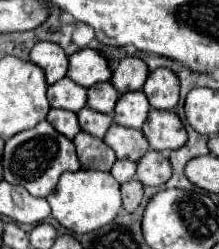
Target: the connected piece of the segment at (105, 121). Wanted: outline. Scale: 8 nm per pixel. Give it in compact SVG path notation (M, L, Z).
M87 106L79 110L77 118L79 118L81 130L87 132L87 134L91 134L91 136L95 136L95 138L103 138L105 132L107 132L107 128L113 124L111 116L101 114L101 112L95 112L95 110L87 108Z

